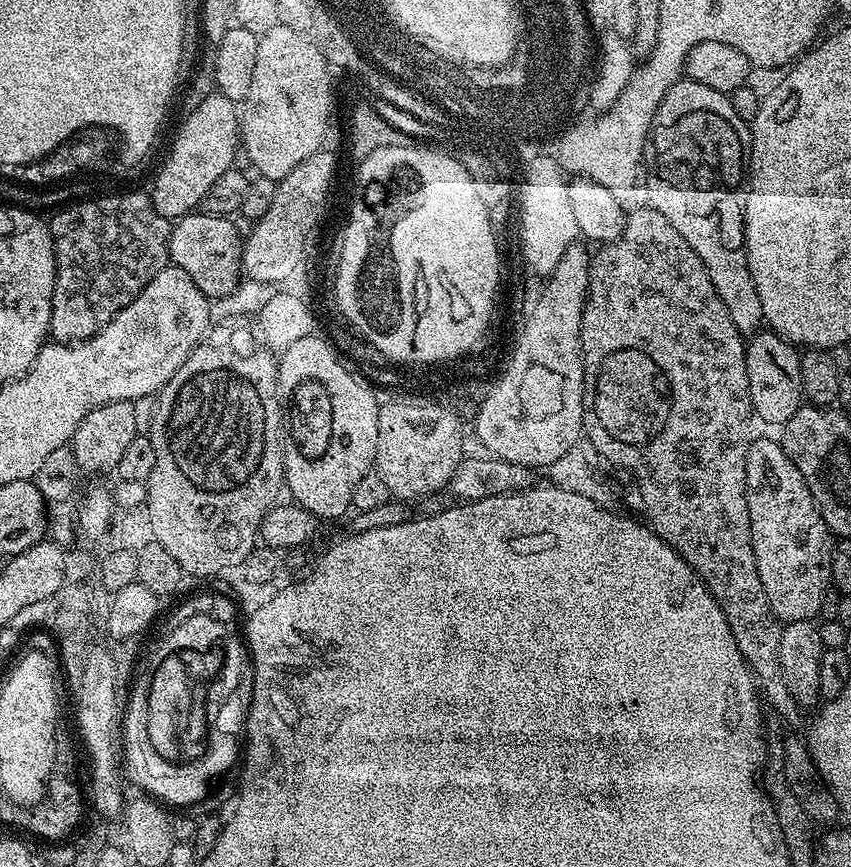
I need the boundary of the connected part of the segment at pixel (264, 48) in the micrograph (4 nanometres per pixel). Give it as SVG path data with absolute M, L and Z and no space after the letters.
M276 28L266 37L260 37L257 61L254 66L250 91L240 106L241 141L246 150L251 167L259 177L266 180L281 181L306 158L318 152L325 144L324 138L330 123L326 119L330 104L328 76L320 54L298 36L286 28Z

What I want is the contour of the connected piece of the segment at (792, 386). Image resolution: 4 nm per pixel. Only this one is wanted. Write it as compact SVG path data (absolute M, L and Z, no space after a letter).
M761 330L747 341L744 357L748 375L748 397L752 411L768 424L783 426L805 403L801 353L797 345L782 339L777 332Z

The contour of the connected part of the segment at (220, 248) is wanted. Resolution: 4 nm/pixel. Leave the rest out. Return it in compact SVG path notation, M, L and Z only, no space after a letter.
M200 210L195 214L182 216L172 224L172 237L168 243L171 263L186 274L190 274L194 286L198 286L198 290L202 290L209 298L230 294L242 279L242 236L236 233L232 223L229 217L210 216L207 212Z

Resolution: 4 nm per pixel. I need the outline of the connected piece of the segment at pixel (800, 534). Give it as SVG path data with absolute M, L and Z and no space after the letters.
M753 439L749 443L746 486L754 562L758 562L758 578L762 578L762 590L766 590L770 610L781 622L815 621L821 615L824 595L830 592L834 537L798 466L790 462L779 439Z

